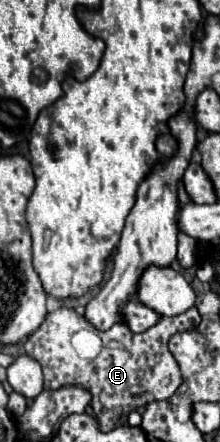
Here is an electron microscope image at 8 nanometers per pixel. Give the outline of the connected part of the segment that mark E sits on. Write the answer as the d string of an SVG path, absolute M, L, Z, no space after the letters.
M62 306L50 312L38 330L26 338L24 352L40 362L44 372L44 390L62 388L66 384L82 384L92 394L90 406L94 408L94 414L100 418L102 414L112 412L114 420L118 420L122 414L144 408L148 402L168 400L176 392L182 384L182 376L174 356L168 350L168 340L172 334L198 325L201 319L198 310L190 308L178 316L162 316L158 324L142 334L130 332L124 324L114 324L110 330L98 332L102 338L102 352L94 360L84 360L76 354L70 338L74 332L90 328L90 322L84 316L78 316L72 308Z

